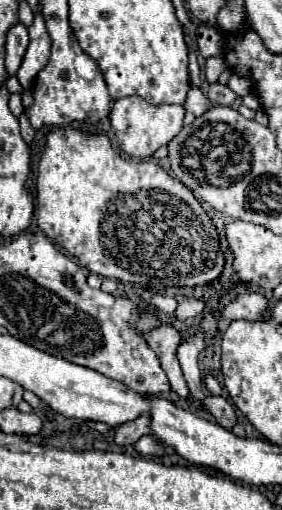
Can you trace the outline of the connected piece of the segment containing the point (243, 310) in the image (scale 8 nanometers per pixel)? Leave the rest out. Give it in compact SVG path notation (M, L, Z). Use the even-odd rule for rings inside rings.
M256 292L240 294L228 306L224 306L224 314L218 320L218 328L220 328L220 332L224 332L232 320L240 320L240 318L258 320L258 318L262 318L264 308L266 308L266 298L262 294L256 294Z

